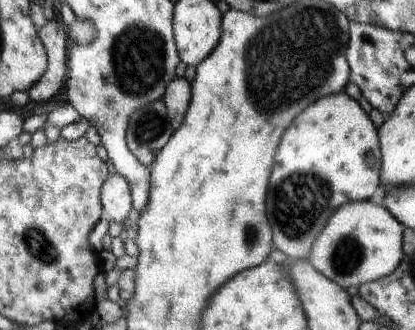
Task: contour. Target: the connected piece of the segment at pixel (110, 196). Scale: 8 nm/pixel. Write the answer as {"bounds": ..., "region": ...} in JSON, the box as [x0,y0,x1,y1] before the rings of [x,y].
{"bounds":[100,172,132,224],"region":[[[116,172],[109,174],[108,179],[102,184],[100,201],[109,219],[128,224],[127,216],[132,208],[132,194],[125,178]]]}

